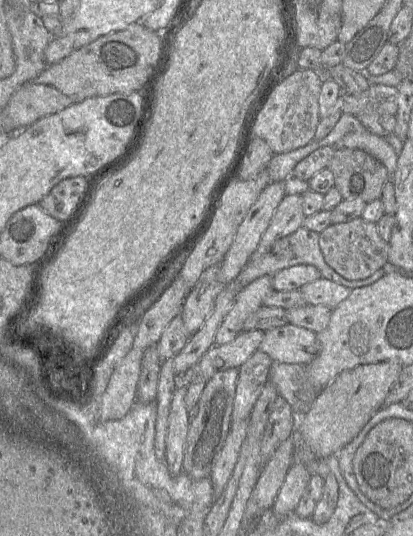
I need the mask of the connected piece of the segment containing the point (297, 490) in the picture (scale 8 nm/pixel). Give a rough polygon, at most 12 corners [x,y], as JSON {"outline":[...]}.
{"outline":[[293,462],[272,507],[295,512],[311,474]]}

